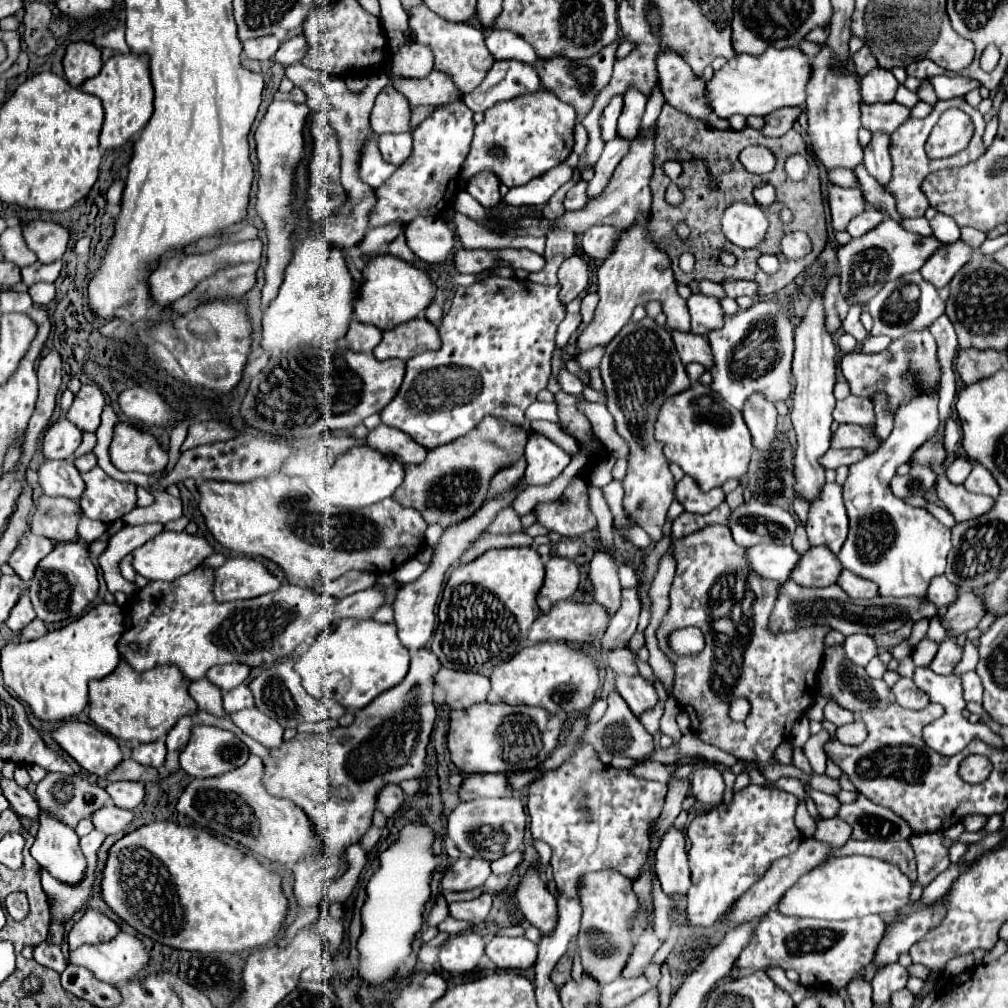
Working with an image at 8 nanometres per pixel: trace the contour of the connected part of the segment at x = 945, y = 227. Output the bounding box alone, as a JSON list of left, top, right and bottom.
[931,214,961,242]

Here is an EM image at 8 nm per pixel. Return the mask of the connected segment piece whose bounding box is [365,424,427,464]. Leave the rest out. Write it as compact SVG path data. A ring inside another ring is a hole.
M379 424L369 432L365 444L381 454L397 458L401 464L421 464L425 460L425 448L417 446L405 432Z

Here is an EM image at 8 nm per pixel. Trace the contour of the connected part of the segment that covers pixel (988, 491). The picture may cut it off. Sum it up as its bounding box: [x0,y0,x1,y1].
[965,464,1001,498]

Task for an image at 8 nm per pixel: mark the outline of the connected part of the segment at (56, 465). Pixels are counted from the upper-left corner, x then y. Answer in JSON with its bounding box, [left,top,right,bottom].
[37,460,83,500]

